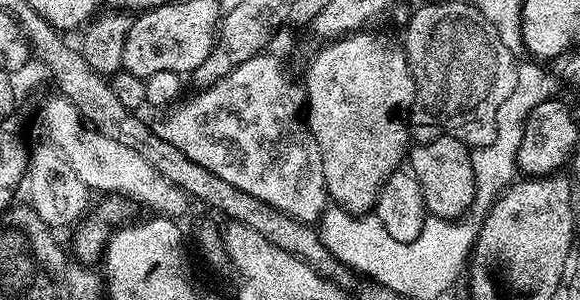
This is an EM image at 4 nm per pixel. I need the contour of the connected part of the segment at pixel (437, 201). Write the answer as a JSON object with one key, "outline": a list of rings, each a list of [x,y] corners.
{"outline":[[[434,136],[434,140],[419,145],[417,149],[414,147],[408,153],[407,168],[423,190],[426,213],[429,216],[438,216],[440,220],[459,220],[473,205],[475,194],[475,170],[471,166],[471,149],[454,136]]]}

